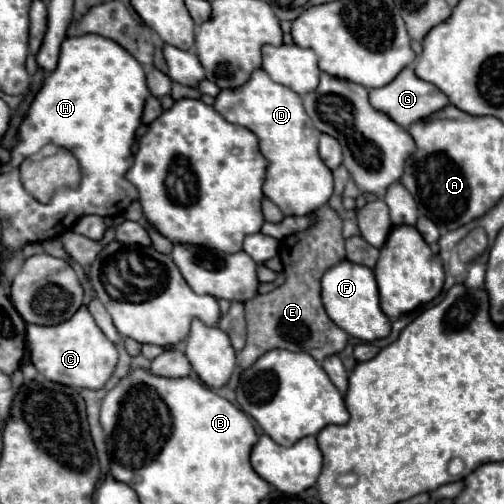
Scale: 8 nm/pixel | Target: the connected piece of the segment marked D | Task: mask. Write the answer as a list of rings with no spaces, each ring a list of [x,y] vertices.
[[[258,69],[242,87],[220,91],[214,109],[226,121],[242,125],[258,135],[260,151],[270,161],[264,195],[276,203],[284,215],[308,215],[328,203],[334,191],[334,179],[332,171],[318,155],[320,131],[312,125],[302,99],[294,91],[272,81],[264,69]]]

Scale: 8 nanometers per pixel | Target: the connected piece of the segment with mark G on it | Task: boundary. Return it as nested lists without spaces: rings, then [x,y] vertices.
[[[404,67],[394,81],[390,81],[388,85],[380,87],[380,89],[370,89],[370,103],[374,109],[378,111],[386,111],[398,125],[402,127],[410,127],[412,123],[416,123],[418,119],[424,119],[440,109],[444,109],[450,101],[448,97],[432,83],[422,81],[416,77],[412,67]]]

